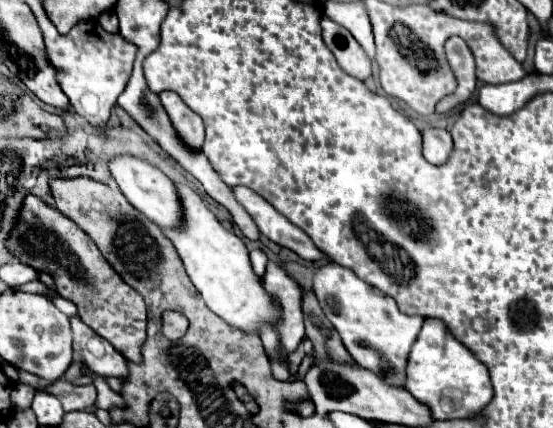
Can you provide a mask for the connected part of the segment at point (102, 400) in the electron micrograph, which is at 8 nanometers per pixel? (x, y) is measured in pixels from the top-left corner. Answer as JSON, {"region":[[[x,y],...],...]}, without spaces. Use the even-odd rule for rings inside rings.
{"region":[[[91,374],[91,376],[95,378],[95,388],[97,388],[97,402],[95,402],[95,406],[123,406],[125,404],[123,396],[113,392],[101,376],[95,376],[95,374]]]}

